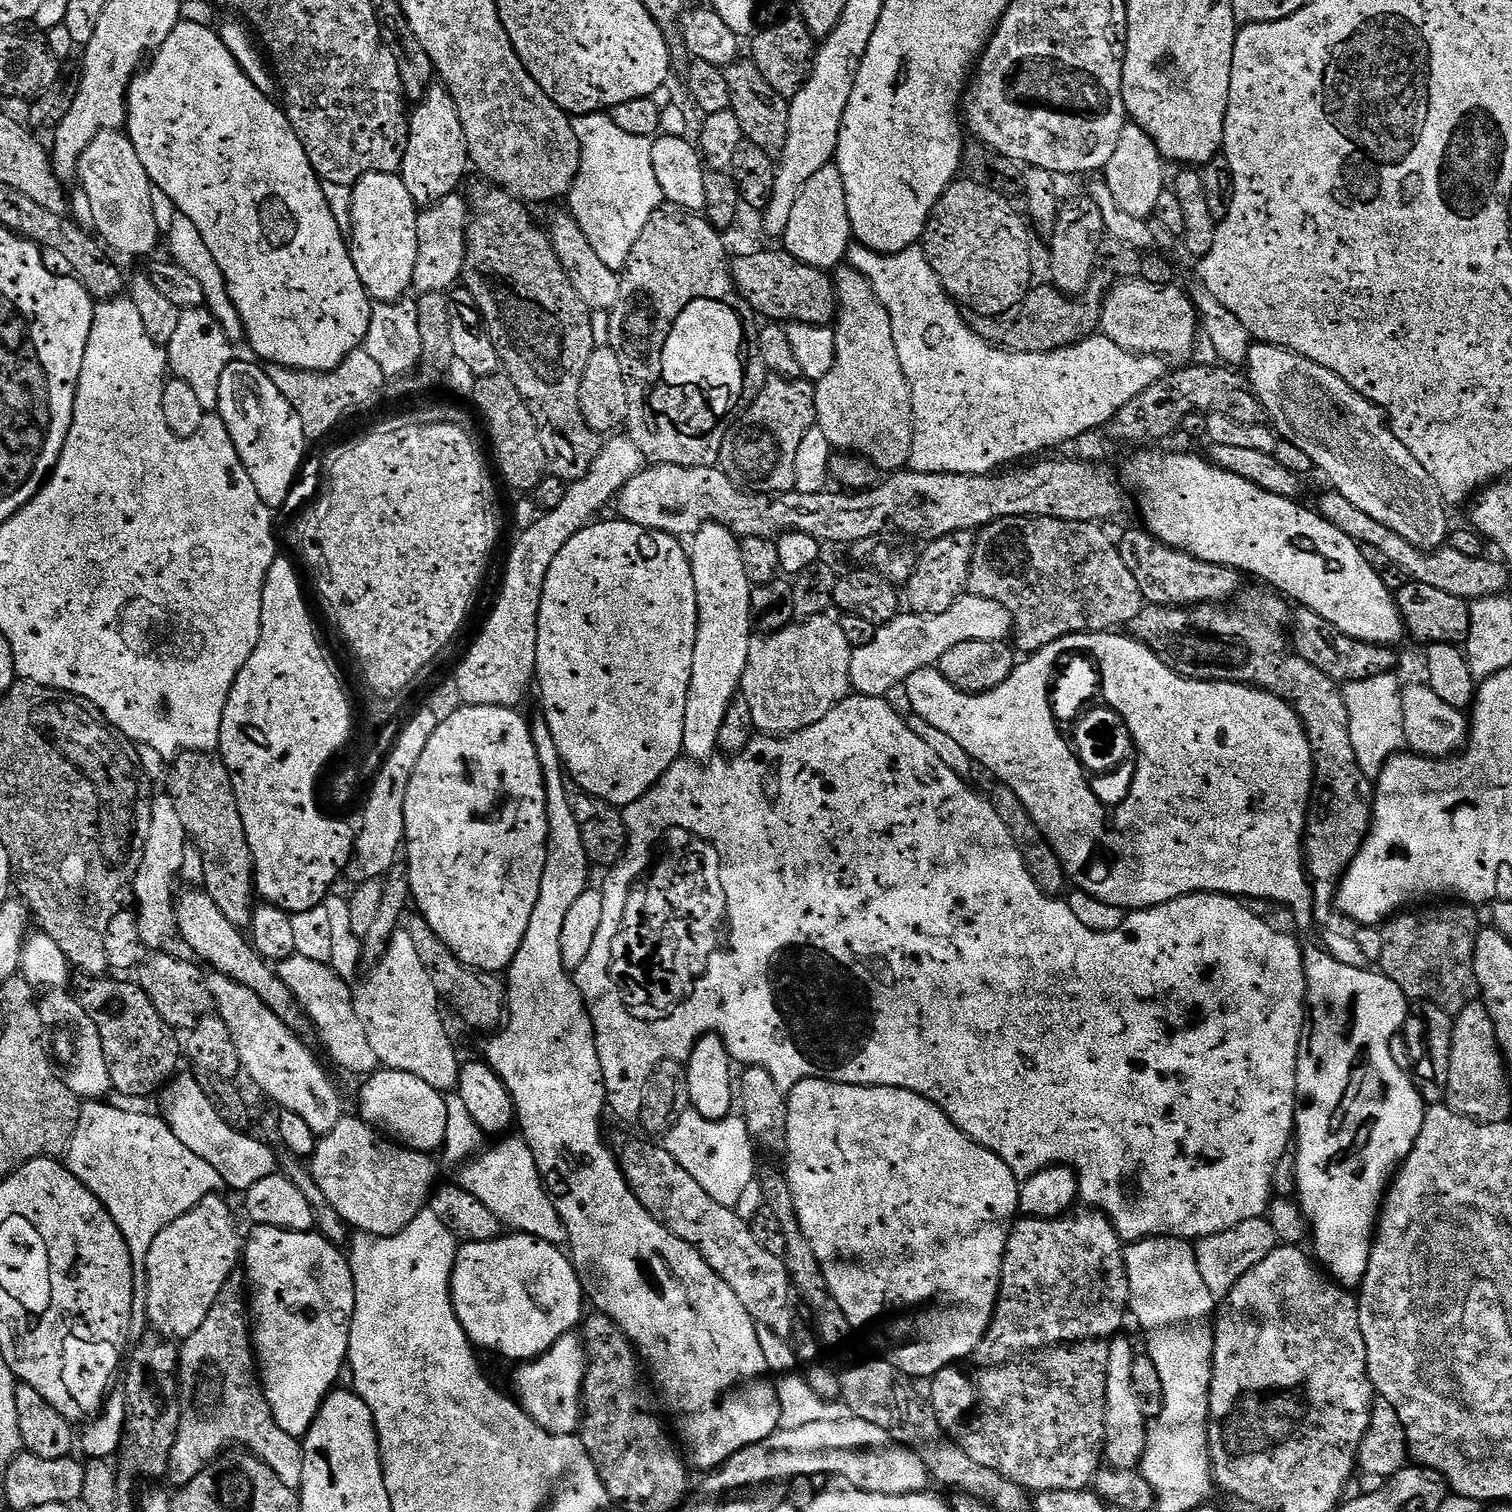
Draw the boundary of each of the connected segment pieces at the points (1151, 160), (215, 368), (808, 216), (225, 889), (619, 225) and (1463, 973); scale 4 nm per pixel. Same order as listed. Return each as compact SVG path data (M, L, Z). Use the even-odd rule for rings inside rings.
M1125 123L1122 138L1118 138L1118 146L1114 149L1114 158L1102 169L1102 180L1110 186L1110 194L1114 194L1114 202L1126 210L1126 214L1134 214L1134 218L1148 220L1158 206L1158 194L1166 191L1166 176L1164 180L1166 161L1160 155L1158 146L1134 123Z
M205 307L181 309L177 331L167 344L166 351L169 371L175 379L191 386L205 413L216 411L222 373L234 359L234 345L226 338L217 319Z
M835 163L827 164L818 170L818 174L814 174L814 178L810 178L810 182L806 182L806 186L802 186L782 237L783 251L815 268L832 270L847 257L848 246L853 240L842 174Z
M182 752L171 761L167 784L167 795L174 798L174 806L178 806L182 826L186 826L191 843L202 850L204 891L214 898L214 902L218 902L218 910L222 910L234 926L247 929L252 922L256 867L252 861L250 842L246 842L246 830L242 826L242 814L238 810L232 779L224 761L210 752Z
M588 112L585 116L572 116L574 134L580 147L580 169L566 197L572 217L582 226L586 242L610 266L619 273L638 242L638 234L646 222L665 203L662 186L654 174L652 140L626 134L604 112Z
M1448 902L1445 908L1436 908L1433 912L1424 912L1421 916L1404 916L1408 914L1400 914L1395 918L1389 919L1383 925L1382 931L1384 934L1382 945L1382 958L1378 961L1378 968L1383 975L1390 978L1390 982L1394 982L1394 986L1398 986L1398 990L1402 990L1402 994L1407 996L1409 1001L1427 1002L1437 1004L1442 1010L1453 1014L1461 1012L1468 1004L1473 1003L1480 995L1480 987L1478 986L1478 978L1474 974L1474 950L1476 949L1476 939L1482 927L1482 921L1476 917L1477 909L1463 902Z

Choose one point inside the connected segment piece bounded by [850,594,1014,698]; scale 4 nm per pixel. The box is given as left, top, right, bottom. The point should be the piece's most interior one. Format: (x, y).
(907, 644)

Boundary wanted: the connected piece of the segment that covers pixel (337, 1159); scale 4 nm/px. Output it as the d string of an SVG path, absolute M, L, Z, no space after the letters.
M344 1114L334 1130L317 1141L316 1149L310 1156L310 1167L315 1184L349 1227L374 1236L393 1236L405 1229L427 1205L437 1183L438 1166L434 1159L431 1153L414 1151L391 1140L359 1115Z

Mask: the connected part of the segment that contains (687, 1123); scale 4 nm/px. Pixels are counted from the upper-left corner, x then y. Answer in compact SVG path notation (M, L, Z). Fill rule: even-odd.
M695 1110L686 1111L663 1137L662 1144L679 1162L682 1170L686 1170L686 1174L690 1174L690 1178L694 1178L694 1182L698 1182L698 1186L702 1186L702 1190L706 1190L706 1194L710 1194L710 1198L722 1206L736 1208L744 1191L751 1184L753 1187L758 1172L757 1149L743 1115L733 1114L724 1120L707 1120Z

